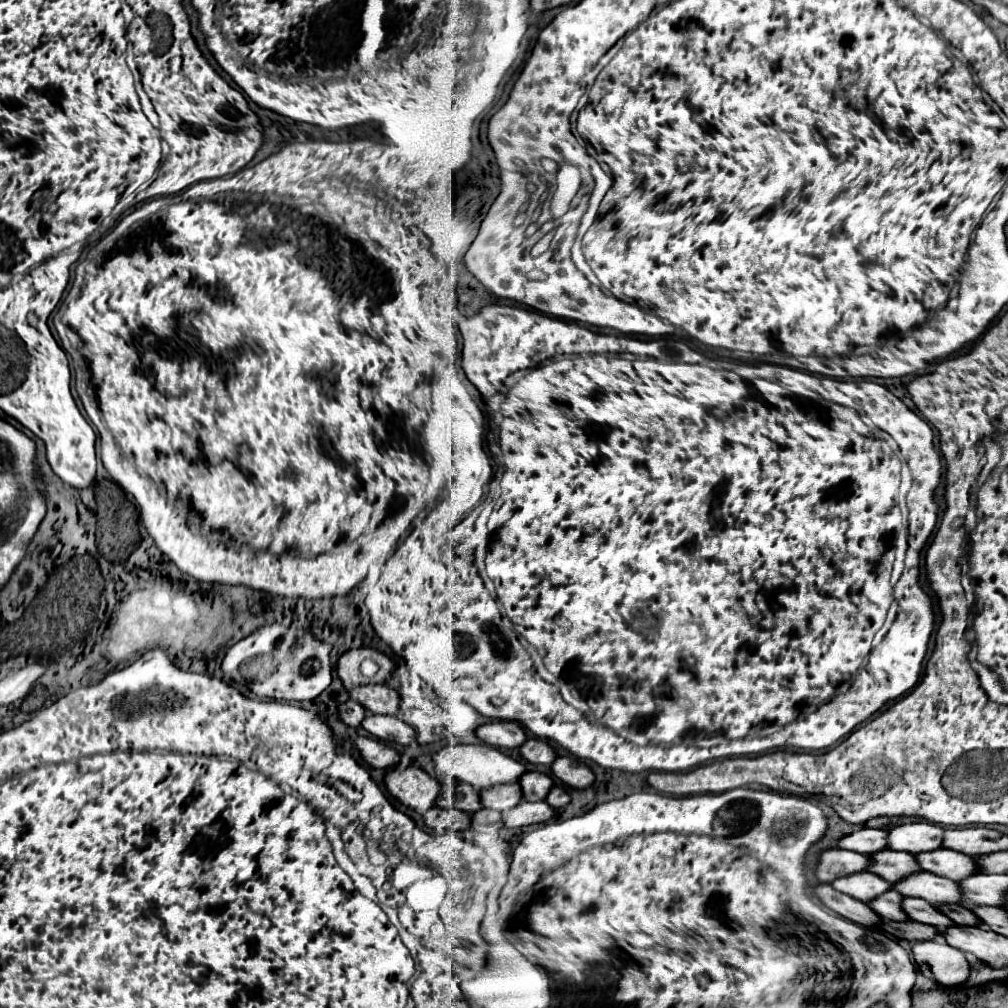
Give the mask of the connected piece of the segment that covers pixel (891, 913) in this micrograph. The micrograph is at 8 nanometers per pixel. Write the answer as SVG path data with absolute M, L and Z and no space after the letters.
M886 891L886 895L878 895L878 899L870 899L866 903L872 911L876 911L882 919L892 919L892 921L906 921L906 913L902 911L902 895L896 891Z

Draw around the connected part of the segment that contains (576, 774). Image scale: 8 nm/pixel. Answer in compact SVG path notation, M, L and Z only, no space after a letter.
M556 757L552 763L552 773L574 789L584 789L594 783L594 773L584 763L572 761L572 757Z

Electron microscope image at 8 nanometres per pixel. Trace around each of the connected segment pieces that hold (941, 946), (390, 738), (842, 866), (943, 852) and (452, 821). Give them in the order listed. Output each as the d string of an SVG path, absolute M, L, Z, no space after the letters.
M944 939L912 943L912 955L922 975L946 987L960 985L968 979L970 963L962 951L950 947Z
M366 715L362 721L362 727L376 739L386 743L398 743L398 745L410 745L414 741L414 729L400 721L398 717L386 717L386 715Z
M826 849L818 853L814 875L822 883L832 883L836 877L844 877L856 871L864 871L868 865L866 855L846 849Z
M938 849L938 851L924 851L922 855L914 855L916 863L922 871L930 871L934 875L946 877L946 879L964 879L966 875L974 875L976 865L972 857L966 857L964 853L950 851L950 849Z
M430 809L426 815L426 825L436 833L464 831L470 827L470 815L458 809Z

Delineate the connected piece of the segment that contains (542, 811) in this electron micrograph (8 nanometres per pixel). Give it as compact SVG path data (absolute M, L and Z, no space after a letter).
M520 801L514 809L504 813L504 825L524 827L524 825L534 825L534 823L544 823L552 815L554 815L554 809L546 801L538 801L538 803Z

